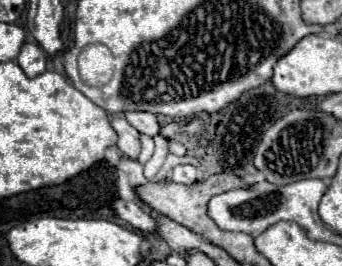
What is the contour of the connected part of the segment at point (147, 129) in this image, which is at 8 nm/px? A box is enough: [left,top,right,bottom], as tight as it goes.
[125,112,161,138]

